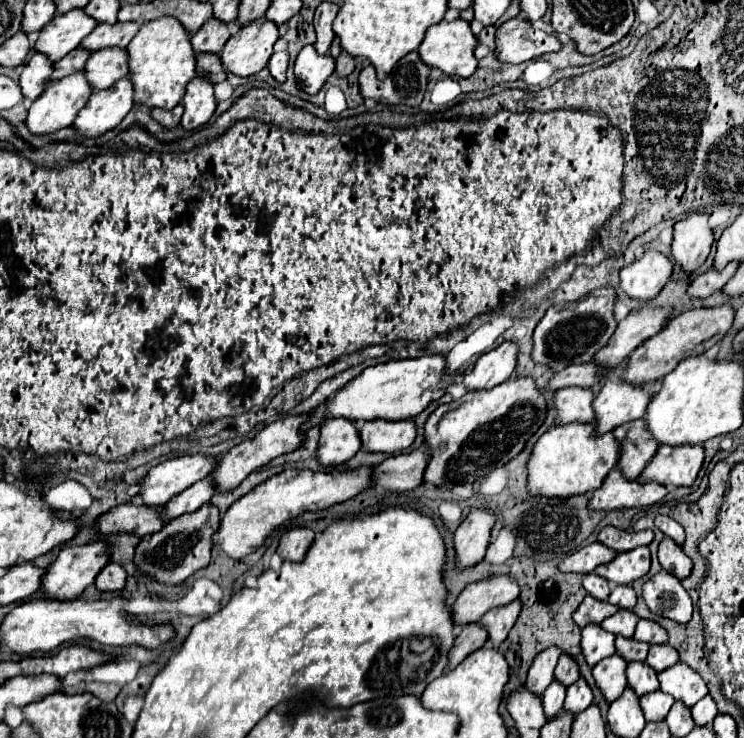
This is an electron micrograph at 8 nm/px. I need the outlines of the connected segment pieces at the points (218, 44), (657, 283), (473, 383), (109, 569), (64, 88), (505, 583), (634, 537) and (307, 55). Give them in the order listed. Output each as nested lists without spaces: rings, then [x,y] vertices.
[[[211,17],[207,25],[203,25],[197,33],[191,35],[191,45],[197,53],[221,53],[223,45],[231,37],[225,23],[219,23],[219,19]]]
[[[647,249],[637,261],[621,269],[621,289],[635,299],[653,299],[669,281],[673,263],[655,249]]]
[[[503,341],[499,347],[483,353],[475,363],[473,371],[463,375],[463,383],[469,391],[491,389],[507,381],[517,365],[519,345],[515,341]]]
[[[107,565],[99,575],[97,575],[97,581],[95,581],[95,587],[99,591],[123,591],[125,587],[125,579],[127,579],[127,573],[121,565]]]
[[[83,71],[51,81],[43,95],[33,101],[27,111],[27,129],[31,135],[51,135],[63,127],[69,127],[91,95]]]
[[[495,575],[475,581],[463,589],[451,607],[457,625],[479,621],[491,607],[507,605],[519,597],[519,585],[509,575]]]
[[[603,527],[597,535],[597,541],[605,547],[613,549],[615,553],[625,553],[641,545],[649,545],[653,541],[653,531],[639,531],[639,533],[627,533],[615,527]]]
[[[307,45],[297,55],[297,79],[301,89],[307,95],[317,95],[327,81],[327,77],[335,71],[335,61],[329,55],[319,55],[313,45]]]

